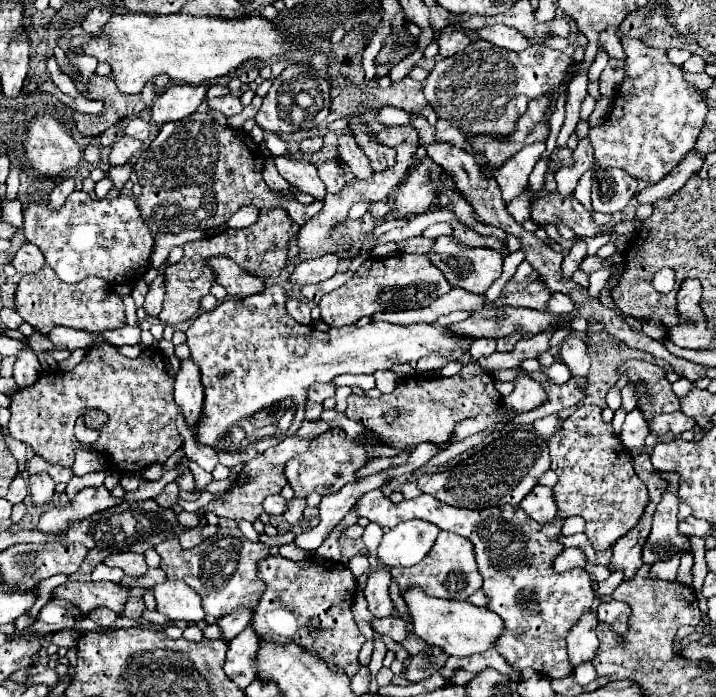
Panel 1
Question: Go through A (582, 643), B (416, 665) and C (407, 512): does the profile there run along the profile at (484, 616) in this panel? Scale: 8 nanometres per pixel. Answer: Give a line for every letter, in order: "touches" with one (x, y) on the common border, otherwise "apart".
A: apart
B: touches (439, 647)
C: touches (502, 622)

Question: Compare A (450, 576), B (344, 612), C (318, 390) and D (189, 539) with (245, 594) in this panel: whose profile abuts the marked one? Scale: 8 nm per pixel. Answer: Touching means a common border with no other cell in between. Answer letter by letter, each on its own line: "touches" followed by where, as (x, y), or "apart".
A: apart
B: touches (261, 581)
C: apart
D: touches (198, 543)

